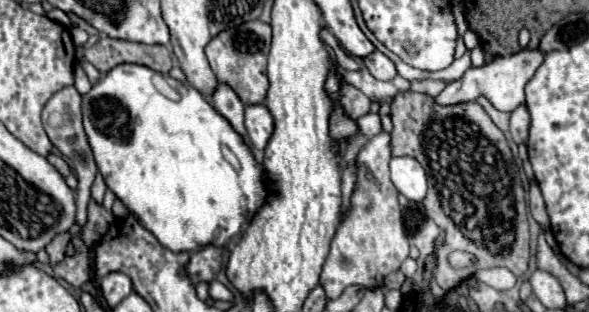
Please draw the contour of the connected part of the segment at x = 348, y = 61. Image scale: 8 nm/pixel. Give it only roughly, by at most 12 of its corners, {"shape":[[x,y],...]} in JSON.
{"shape":[[324,30],[326,44],[332,48],[340,66],[360,70],[361,64],[340,47],[332,32]]}

